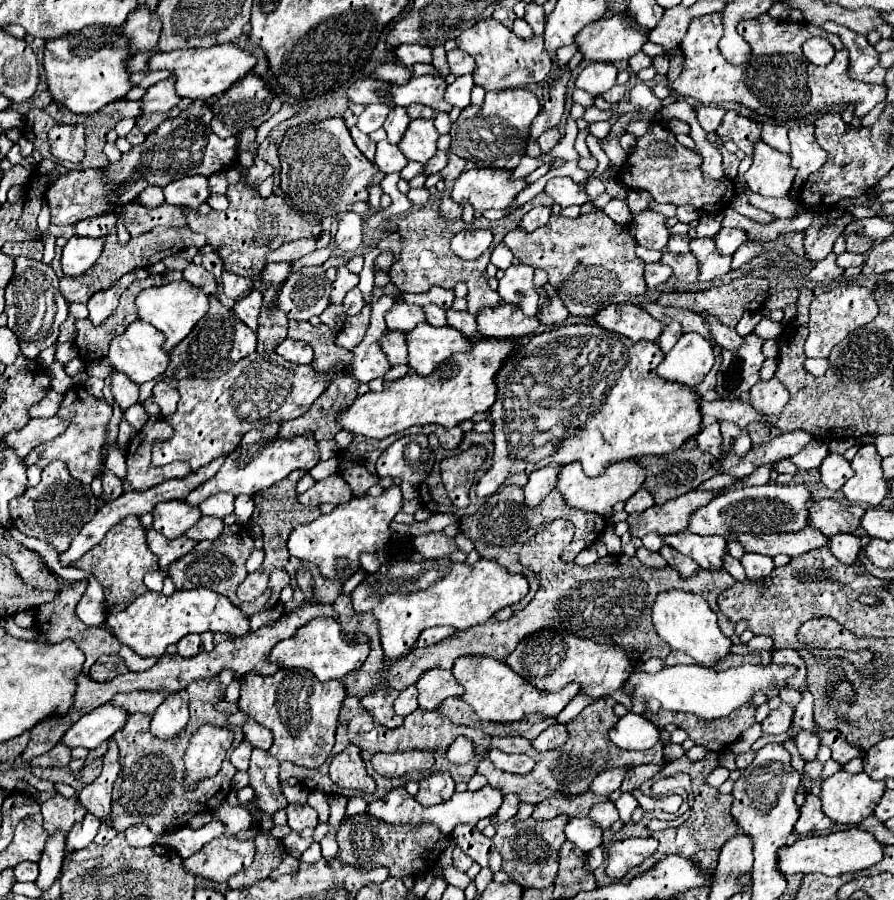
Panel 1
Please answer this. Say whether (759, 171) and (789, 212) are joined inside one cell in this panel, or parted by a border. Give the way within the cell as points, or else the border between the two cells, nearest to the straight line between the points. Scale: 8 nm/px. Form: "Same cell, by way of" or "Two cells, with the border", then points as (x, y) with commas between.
Two cells, with the border (744, 184), (748, 189), (752, 190), (752, 192), (756, 194), (761, 194), (764, 197), (784, 198), (786, 196), (792, 196)

